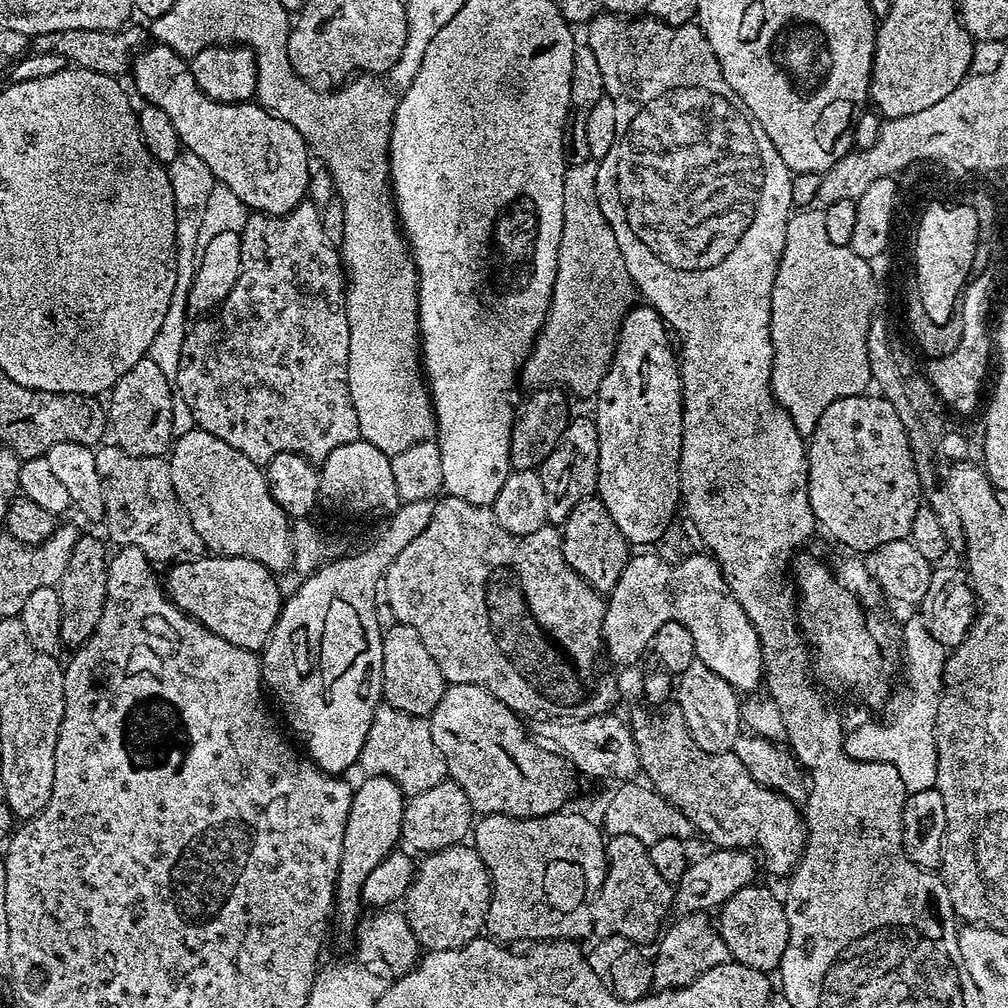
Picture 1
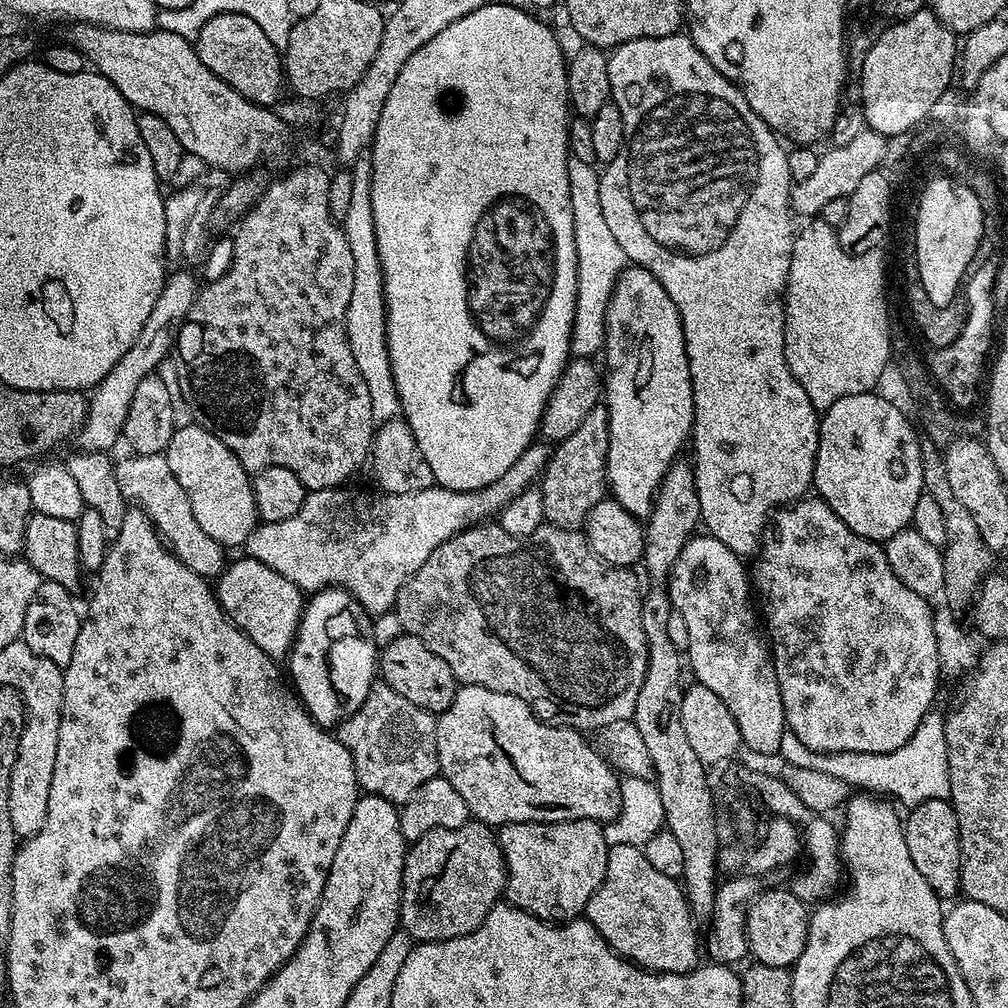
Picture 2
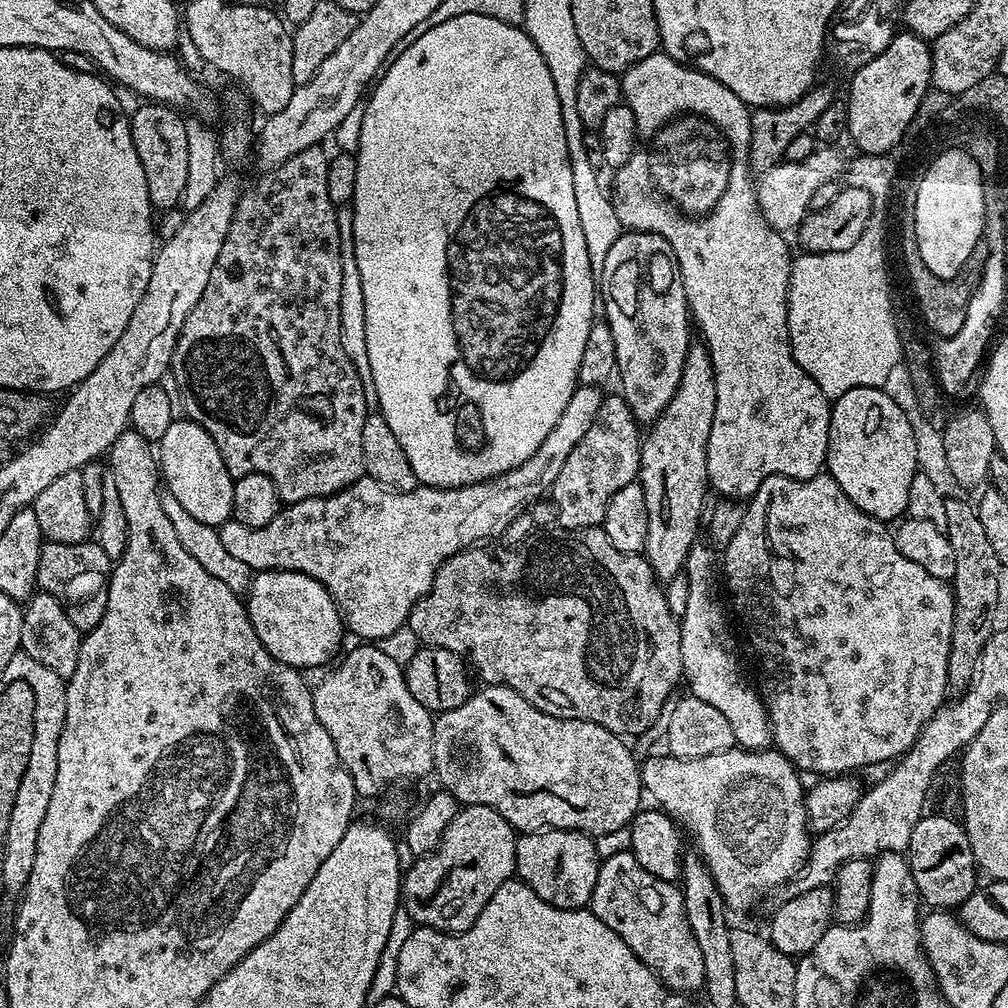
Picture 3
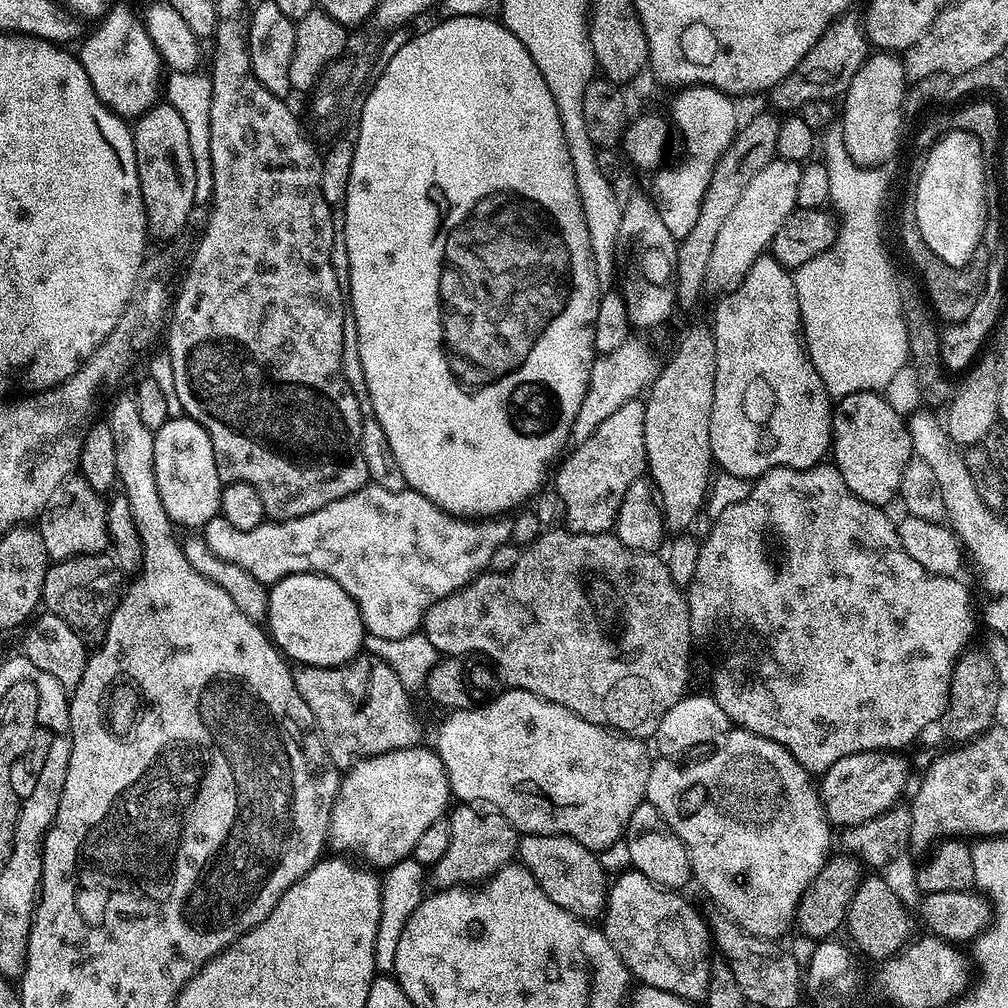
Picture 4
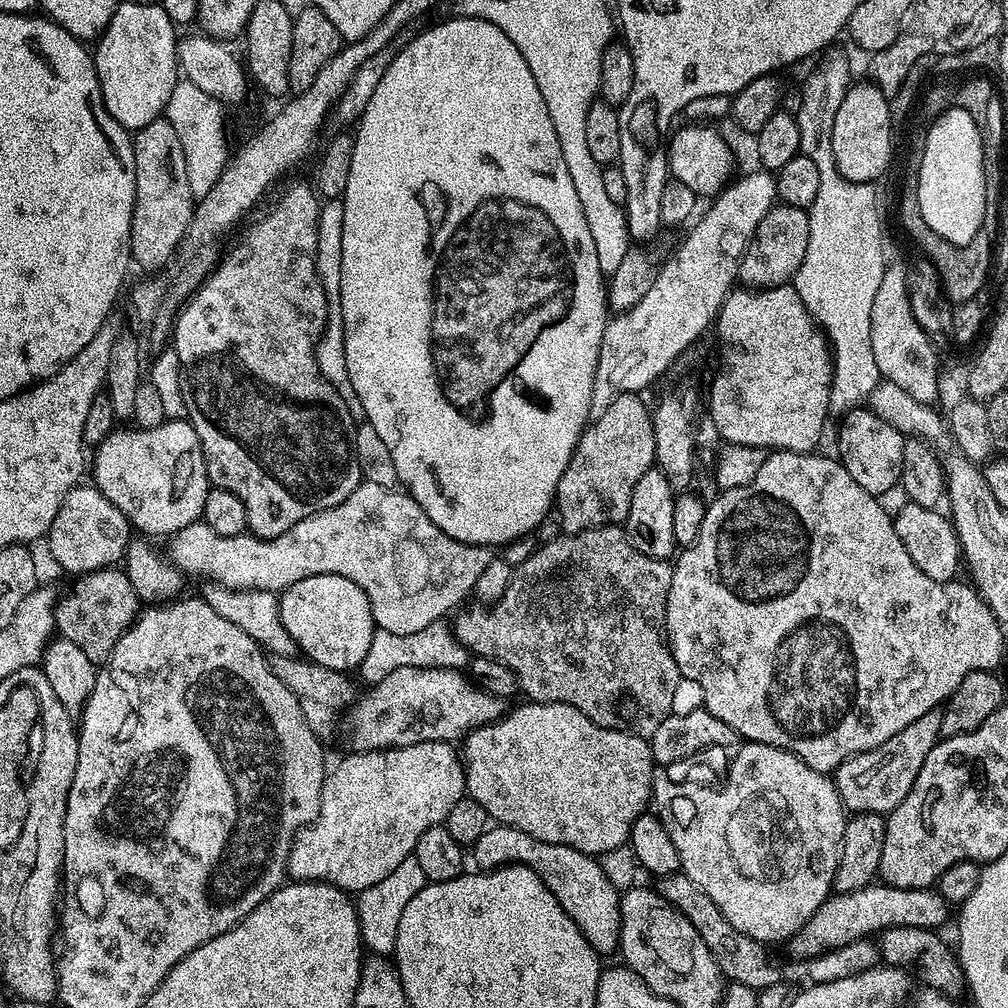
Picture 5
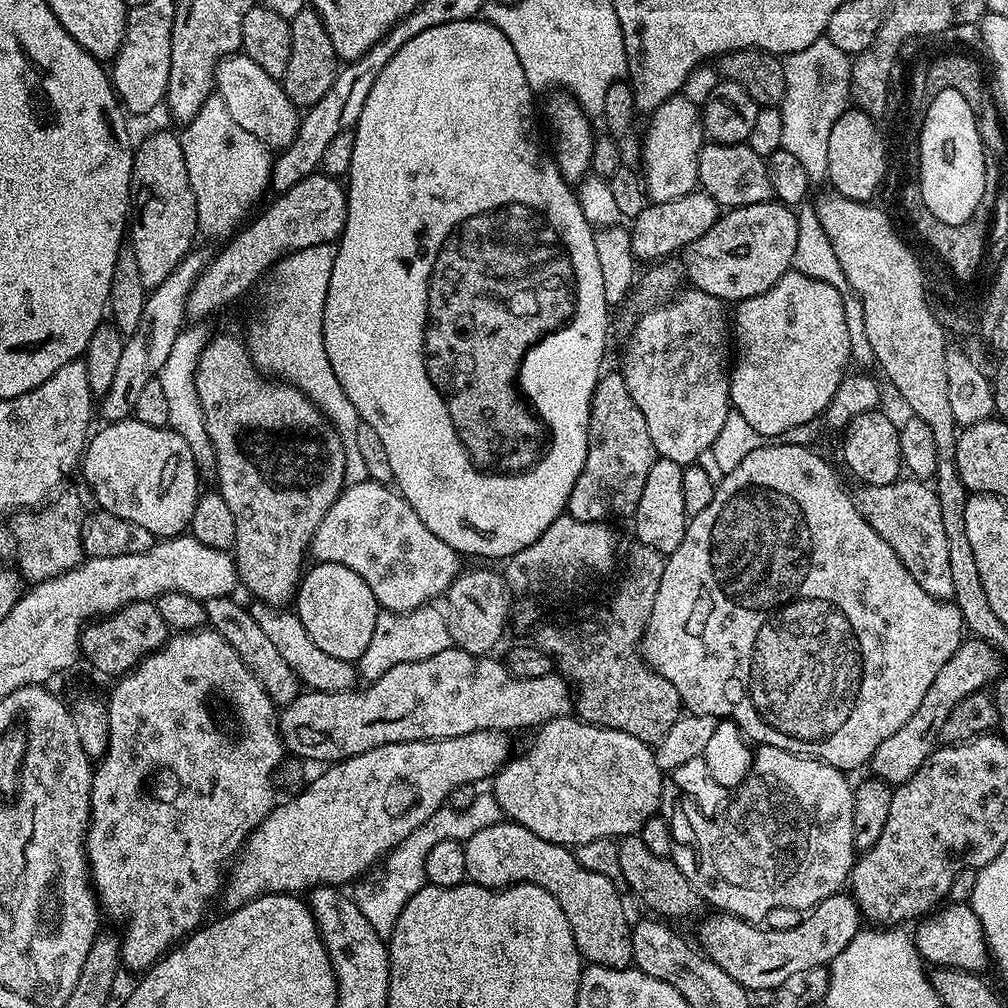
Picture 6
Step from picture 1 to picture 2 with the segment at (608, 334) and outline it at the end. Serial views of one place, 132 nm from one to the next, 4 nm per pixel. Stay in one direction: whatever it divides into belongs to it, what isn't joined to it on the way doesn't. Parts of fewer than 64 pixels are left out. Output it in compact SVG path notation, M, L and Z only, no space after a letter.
M572 158L568 161L568 177L570 178L570 206L574 210L574 246L576 247L576 317L572 323L572 352L580 358L592 358L595 357L595 352L599 353L604 347L604 319L606 318L606 310L608 309L608 303L610 302L612 291L616 285L616 279L618 279L620 277L620 273L624 271L626 261L622 246L618 246L617 240L614 239L614 234L610 234L610 226L606 226L606 218L602 214L602 202L598 202L600 172L597 171L593 165L587 165L585 162L580 162Z

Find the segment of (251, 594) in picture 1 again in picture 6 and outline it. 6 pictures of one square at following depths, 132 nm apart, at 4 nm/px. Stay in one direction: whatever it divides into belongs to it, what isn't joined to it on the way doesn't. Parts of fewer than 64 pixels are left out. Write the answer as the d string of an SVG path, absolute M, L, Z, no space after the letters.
M316 562L301 575L300 587L294 597L294 611L302 626L306 626L306 634L310 634L314 646L326 650L326 654L334 658L356 662L370 643L378 605L370 586L366 586L354 570Z

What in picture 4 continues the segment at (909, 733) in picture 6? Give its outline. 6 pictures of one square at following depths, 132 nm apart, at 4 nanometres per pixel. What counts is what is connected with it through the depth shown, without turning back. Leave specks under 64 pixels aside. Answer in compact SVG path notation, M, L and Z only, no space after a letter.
M896 750L882 752L859 752L850 754L834 766L830 766L828 772L823 773L819 781L820 800L824 803L824 809L829 821L841 829L847 830L855 824L864 824L890 811L901 803L900 795L908 784L908 760Z

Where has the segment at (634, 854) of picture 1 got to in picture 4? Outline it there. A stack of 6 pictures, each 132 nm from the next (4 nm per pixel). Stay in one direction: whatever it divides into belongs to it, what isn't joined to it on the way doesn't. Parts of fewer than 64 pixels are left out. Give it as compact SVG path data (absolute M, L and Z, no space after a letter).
M635 870L621 872L611 881L608 902L604 906L602 931L610 946L622 958L633 977L640 979L641 985L666 990L683 1000L704 1002L708 999L708 979L714 959L714 945L703 915L696 913L692 904L683 900L679 891L660 888L650 882L642 873Z

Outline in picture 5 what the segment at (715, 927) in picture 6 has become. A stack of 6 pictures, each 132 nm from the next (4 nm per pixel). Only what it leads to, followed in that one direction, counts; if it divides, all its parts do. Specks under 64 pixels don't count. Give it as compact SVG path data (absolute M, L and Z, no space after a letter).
M873 882L853 892L836 892L829 895L824 905L792 937L790 947L794 955L811 958L821 956L831 948L841 948L853 944L855 940L879 934L885 928L914 926L940 930L948 920L948 911L948 901L932 888L895 888L892 884Z

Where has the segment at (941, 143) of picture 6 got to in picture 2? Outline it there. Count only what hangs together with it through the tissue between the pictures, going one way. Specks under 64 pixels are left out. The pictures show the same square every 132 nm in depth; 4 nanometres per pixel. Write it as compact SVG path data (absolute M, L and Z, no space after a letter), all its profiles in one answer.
M948 180L931 184L920 207L920 273L924 284L928 284L928 296L932 296L936 304L944 304L944 300L952 296L960 272L972 264L975 251L984 239L981 225L980 208L976 208L976 200L972 200L964 188L948 184Z

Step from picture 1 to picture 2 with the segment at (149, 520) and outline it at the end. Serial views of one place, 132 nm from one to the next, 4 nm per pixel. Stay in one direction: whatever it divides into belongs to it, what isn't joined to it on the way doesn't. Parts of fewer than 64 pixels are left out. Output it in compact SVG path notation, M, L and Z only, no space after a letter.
M128 454L125 460L115 461L118 486L122 486L125 501L135 502L152 519L165 544L172 549L183 564L190 566L194 574L205 578L218 578L226 567L226 549L223 544L214 542L198 521L194 518L194 509L190 507L190 498L178 478L170 471L170 462L164 454L146 454L137 456Z

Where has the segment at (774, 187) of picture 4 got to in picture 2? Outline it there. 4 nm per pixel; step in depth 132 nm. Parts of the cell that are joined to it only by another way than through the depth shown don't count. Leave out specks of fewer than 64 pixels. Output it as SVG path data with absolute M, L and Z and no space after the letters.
M867 130L858 134L849 145L837 143L828 153L823 153L818 167L814 169L814 174L810 174L810 178L793 183L790 197L791 211L797 217L800 215L808 216L804 218L812 218L820 213L826 202L830 202L833 198L851 196L858 182L866 178L866 174L877 171L881 167L880 163L884 160L884 144L886 144L885 137Z

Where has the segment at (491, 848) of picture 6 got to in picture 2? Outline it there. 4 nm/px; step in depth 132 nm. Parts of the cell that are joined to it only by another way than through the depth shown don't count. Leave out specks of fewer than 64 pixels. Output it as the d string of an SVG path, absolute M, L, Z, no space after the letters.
M563 820L553 824L506 824L499 829L498 839L508 868L506 900L509 904L534 914L539 920L567 922L585 915L590 898L602 886L610 845L604 837L601 821Z

